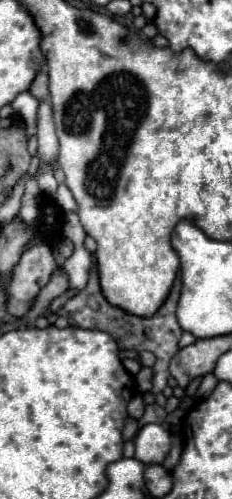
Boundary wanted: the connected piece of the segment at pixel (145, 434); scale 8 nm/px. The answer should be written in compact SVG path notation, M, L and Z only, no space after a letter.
M145 425L135 437L135 459L145 465L163 463L169 449L169 431L163 425Z

